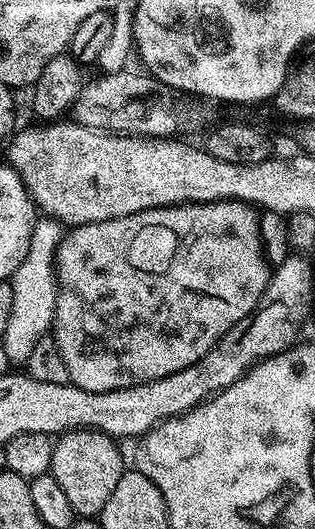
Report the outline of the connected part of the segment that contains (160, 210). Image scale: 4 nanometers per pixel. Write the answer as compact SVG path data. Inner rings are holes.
M222 199L219 203L183 203L176 207L153 207L147 211L132 213L128 217L116 217L112 221L77 224L71 230L74 232L67 239L65 236L61 240L58 249L58 258L56 260L58 296L54 302L54 325L52 328L55 345L58 347L59 355L64 359L64 363L67 366L69 382L73 386L80 389L88 389L92 393L104 393L112 389L124 389L132 385L140 385L144 381L156 381L160 377L168 377L168 373L180 373L180 369L188 369L192 365L196 365L196 361L200 361L200 357L204 357L204 353L208 353L208 349L212 349L212 345L216 345L216 341L220 341L220 337L224 337L224 333L228 333L228 329L232 329L232 325L236 325L236 321L240 321L244 317L248 317L248 313L252 313L252 309L258 304L260 297L264 293L267 281L270 280L271 268L266 262L265 255L262 254L262 238L258 233L258 216L259 212L248 203L241 203L238 199Z

